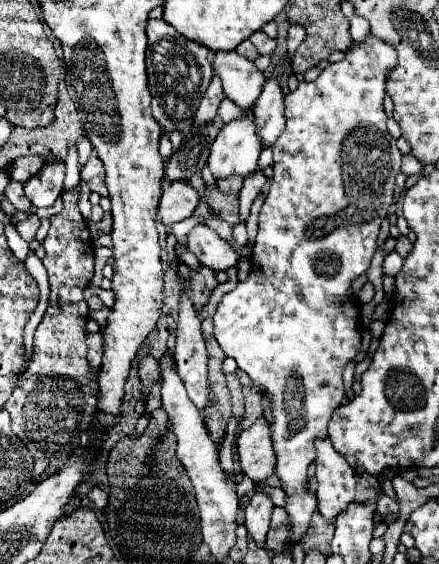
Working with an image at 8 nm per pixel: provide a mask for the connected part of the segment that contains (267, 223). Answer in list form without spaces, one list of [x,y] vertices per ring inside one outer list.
[[[367,35],[367,39],[363,43],[353,43],[349,47],[349,51],[345,53],[345,59],[339,61],[337,65],[329,65],[321,71],[321,75],[307,83],[301,81],[299,87],[289,93],[285,97],[285,131],[281,133],[281,137],[277,139],[275,147],[273,147],[273,183],[267,195],[267,201],[263,203],[261,211],[259,211],[259,233],[255,237],[255,245],[253,245],[253,257],[251,257],[251,273],[243,283],[237,283],[237,287],[233,291],[229,291],[227,295],[223,295],[223,299],[217,305],[217,311],[213,315],[213,335],[217,339],[217,343],[221,345],[221,349],[225,351],[227,357],[233,357],[239,365],[239,369],[243,369],[253,385],[269,395],[269,409],[273,413],[273,421],[269,423],[271,429],[271,439],[273,439],[273,451],[275,451],[275,473],[279,477],[279,487],[285,491],[287,495],[287,503],[285,503],[285,511],[289,515],[289,545],[295,545],[303,539],[303,535],[309,529],[311,523],[311,515],[317,509],[317,499],[315,493],[309,491],[307,485],[307,469],[309,465],[315,461],[317,457],[317,449],[315,449],[315,441],[317,439],[325,439],[327,437],[327,423],[333,415],[333,411],[341,405],[343,397],[345,397],[345,387],[343,387],[343,369],[349,361],[355,359],[355,355],[361,349],[361,325],[359,323],[359,299],[349,291],[351,281],[357,279],[361,273],[365,273],[371,265],[371,257],[377,249],[377,237],[379,237],[379,229],[381,229],[381,221],[387,215],[391,203],[393,203],[393,189],[395,189],[395,177],[401,171],[401,151],[395,145],[395,139],[391,137],[391,133],[387,131],[387,115],[383,111],[383,97],[385,97],[385,83],[389,73],[395,69],[397,65],[397,51],[391,43],[377,39],[375,35]]]

